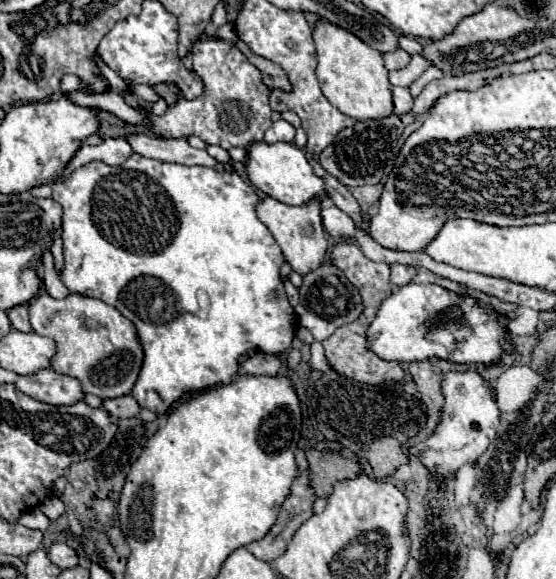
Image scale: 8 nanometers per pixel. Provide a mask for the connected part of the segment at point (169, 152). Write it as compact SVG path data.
M130 134L126 140L132 146L132 152L136 152L140 156L146 156L146 158L152 158L152 160L186 164L186 166L196 166L196 164L200 164L200 166L214 166L218 170L230 168L230 166L218 164L212 156L208 156L206 150L192 148L186 138L164 140L164 138L146 136L146 134Z

